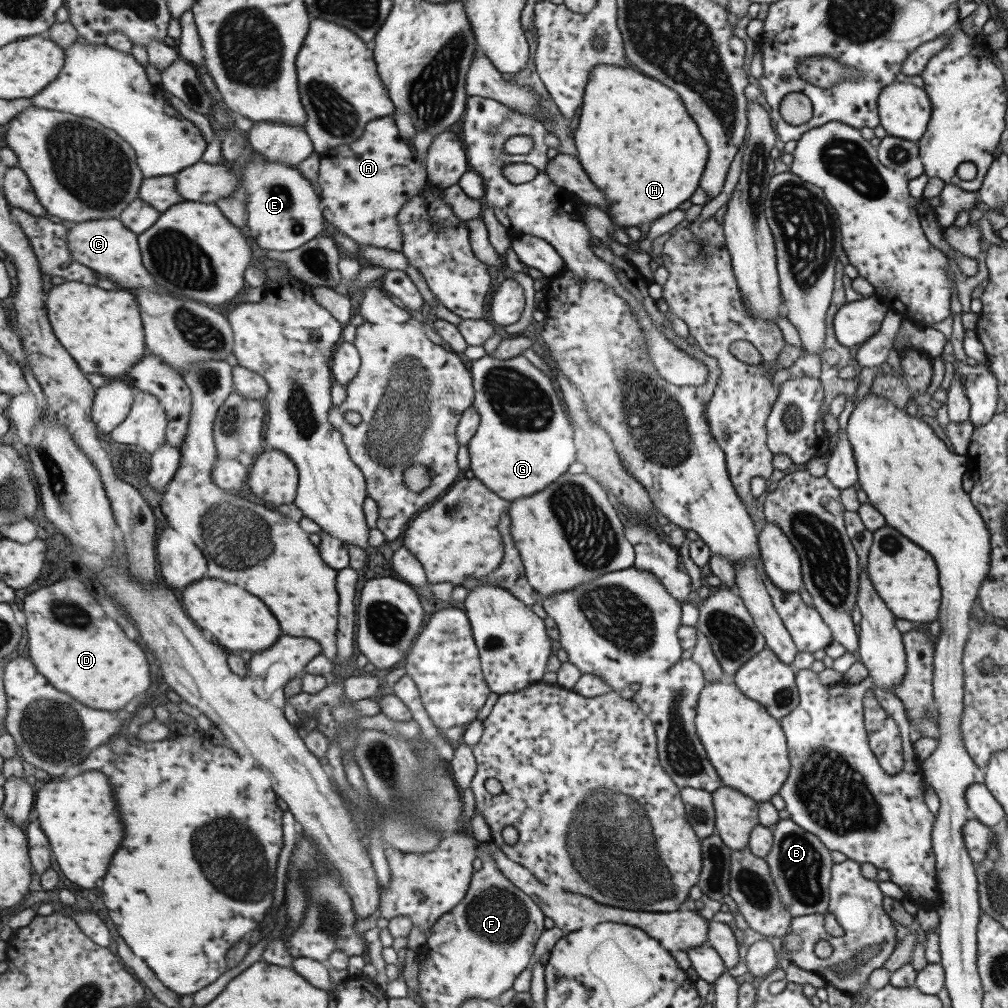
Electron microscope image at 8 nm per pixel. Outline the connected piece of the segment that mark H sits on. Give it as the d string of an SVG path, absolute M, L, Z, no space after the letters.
M598 64L589 71L580 107L577 128L573 132L573 142L577 150L576 158L585 174L587 174L588 179L595 185L595 188L603 192L605 202L617 202L617 204L607 205L608 216L617 227L625 229L629 226L638 227L640 224L649 224L649 222L653 222L656 218L667 214L667 212L677 209L681 202L689 200L689 197L699 184L701 173L704 171L708 150L703 137L699 134L697 125L685 110L683 103L681 103L681 97L677 96L677 93L671 88L665 87L658 80L645 76L641 72L638 73L635 69L630 69L629 66Z

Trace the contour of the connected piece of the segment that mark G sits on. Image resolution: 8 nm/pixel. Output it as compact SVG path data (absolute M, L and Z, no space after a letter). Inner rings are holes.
M522 354L515 355L513 358L507 360L499 360L493 358L489 355L484 355L481 358L471 361L471 366L469 366L470 377L472 380L472 387L474 390L472 407L474 411L478 414L478 425L475 429L475 434L471 436L471 440L466 445L469 454L469 467L474 478L481 481L493 495L499 496L501 499L509 502L513 500L519 500L521 498L527 498L527 496L533 496L537 492L542 491L549 483L561 475L567 472L568 466L575 462L575 446L573 446L573 430L570 425L570 420L565 413L565 408L563 402L559 400L557 392L551 387L551 382L553 379L545 376L543 369L536 367L531 362L529 362Z

